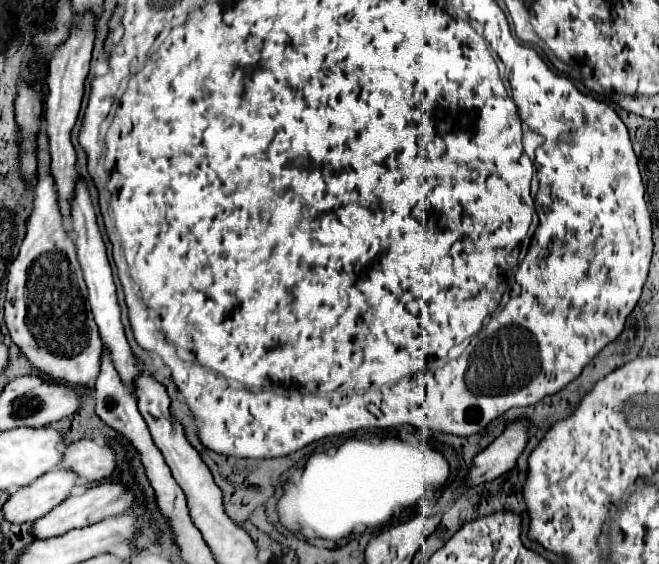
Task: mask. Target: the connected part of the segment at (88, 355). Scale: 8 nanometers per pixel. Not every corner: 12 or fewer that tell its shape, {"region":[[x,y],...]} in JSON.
{"region":[[39,133],[5,325],[43,375],[85,387],[103,343]]}

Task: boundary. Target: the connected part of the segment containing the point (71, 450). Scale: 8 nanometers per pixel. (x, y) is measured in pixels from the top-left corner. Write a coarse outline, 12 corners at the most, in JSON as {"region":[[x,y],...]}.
{"region":[[91,439],[67,445],[61,469],[83,483],[113,473],[115,453]]}

